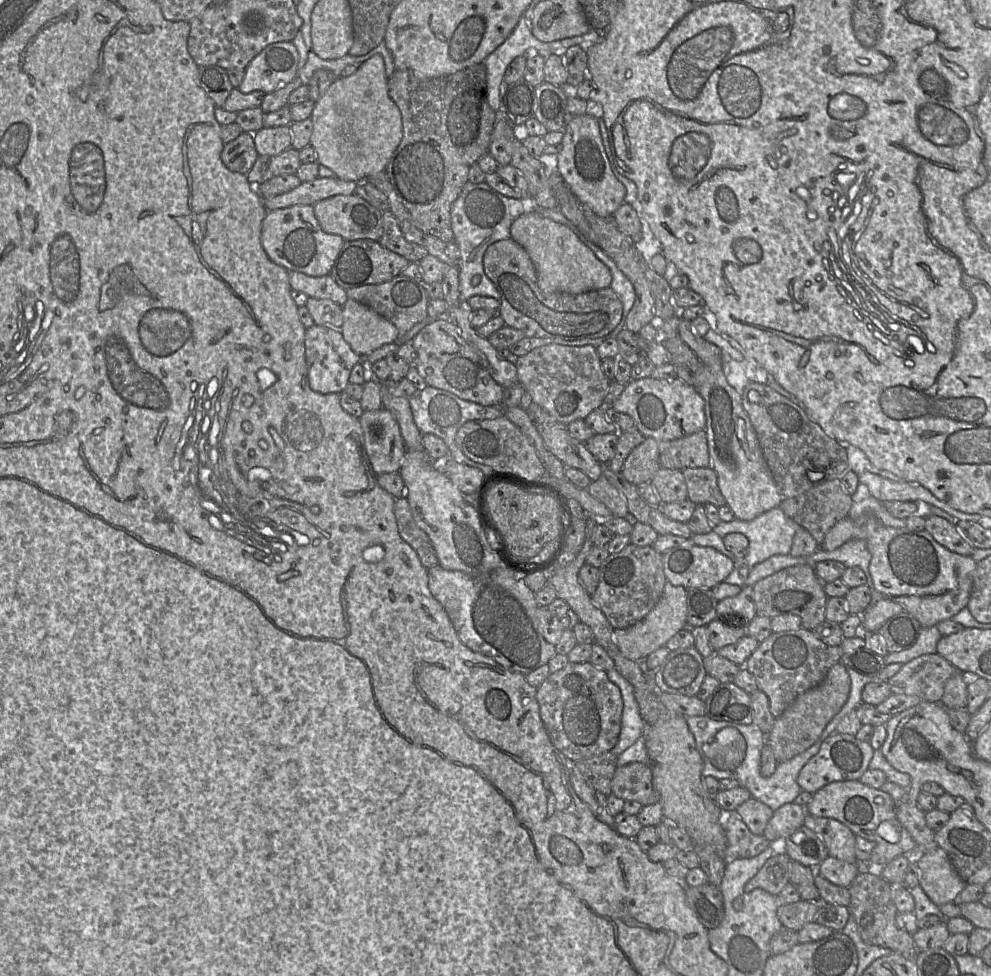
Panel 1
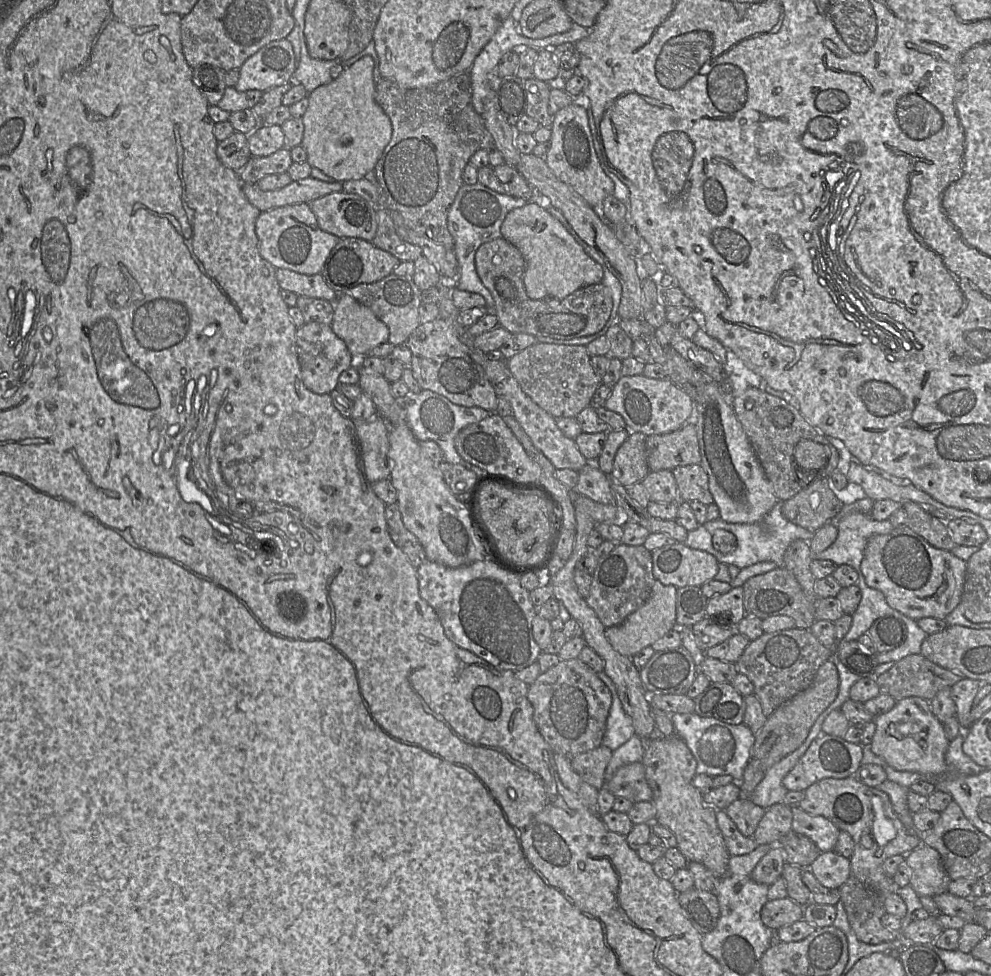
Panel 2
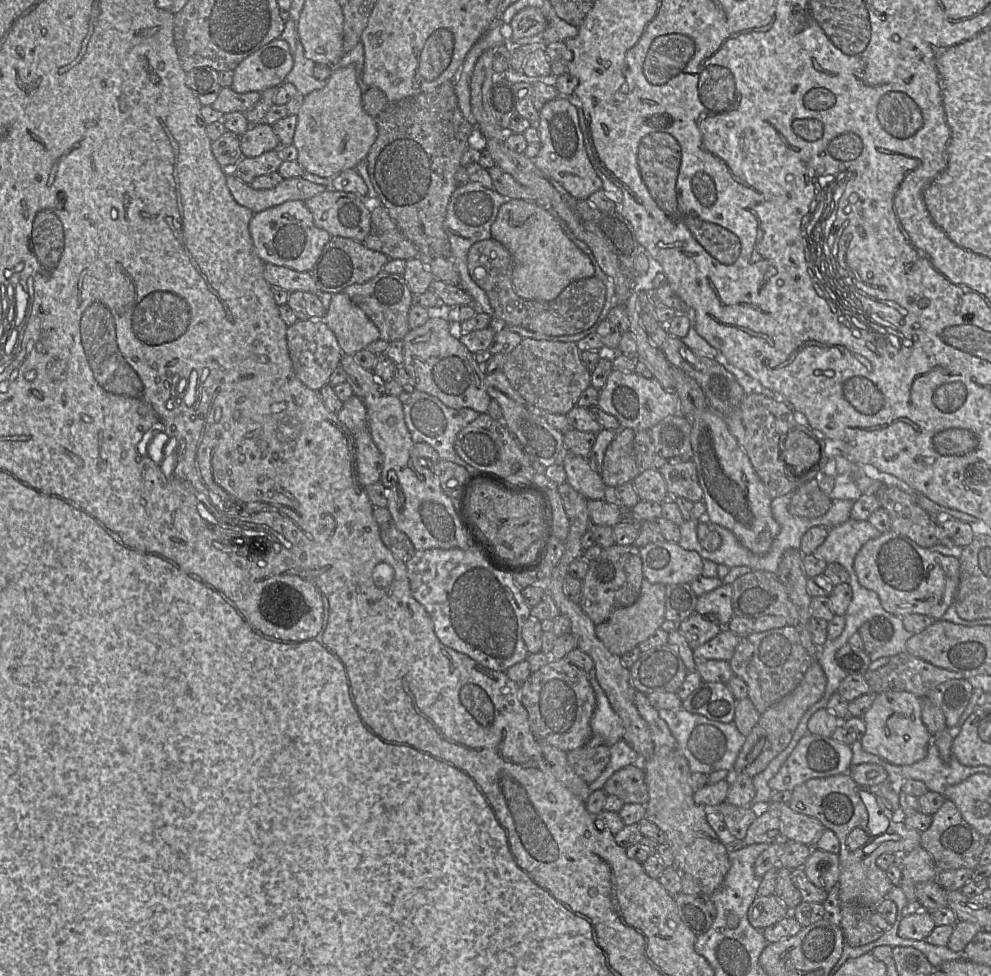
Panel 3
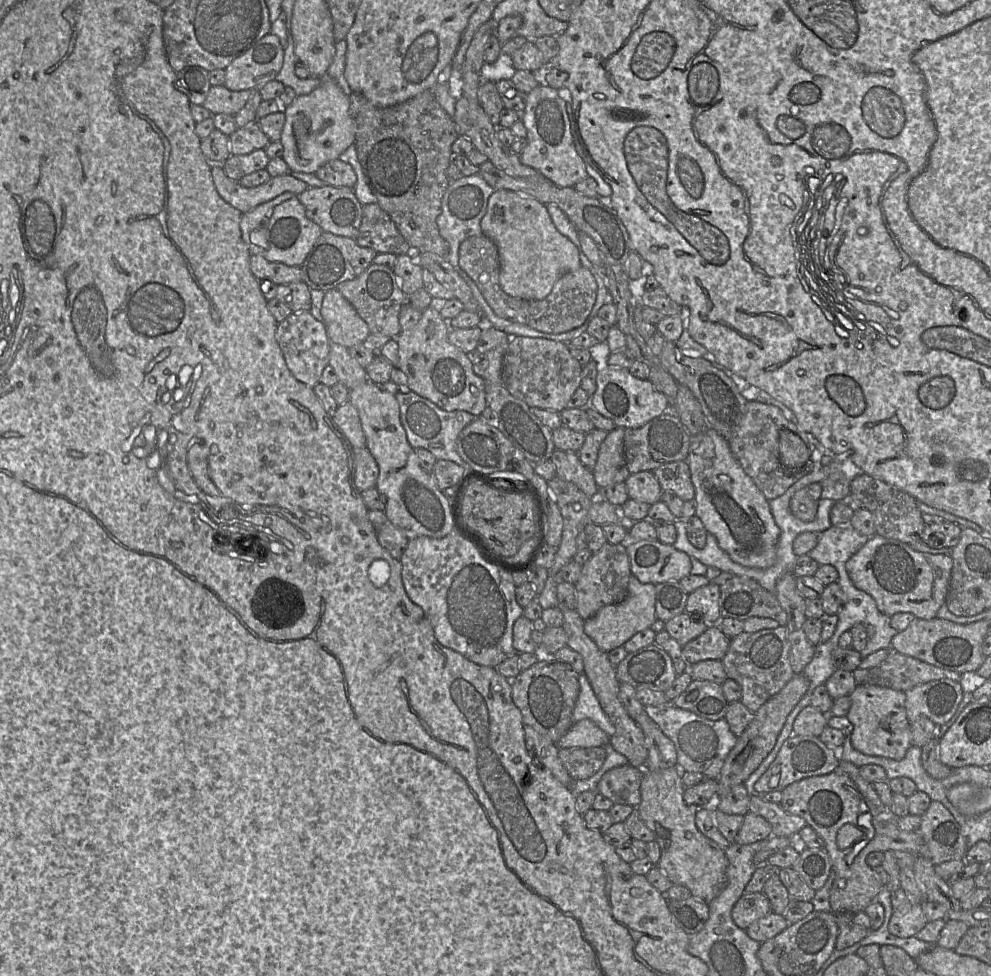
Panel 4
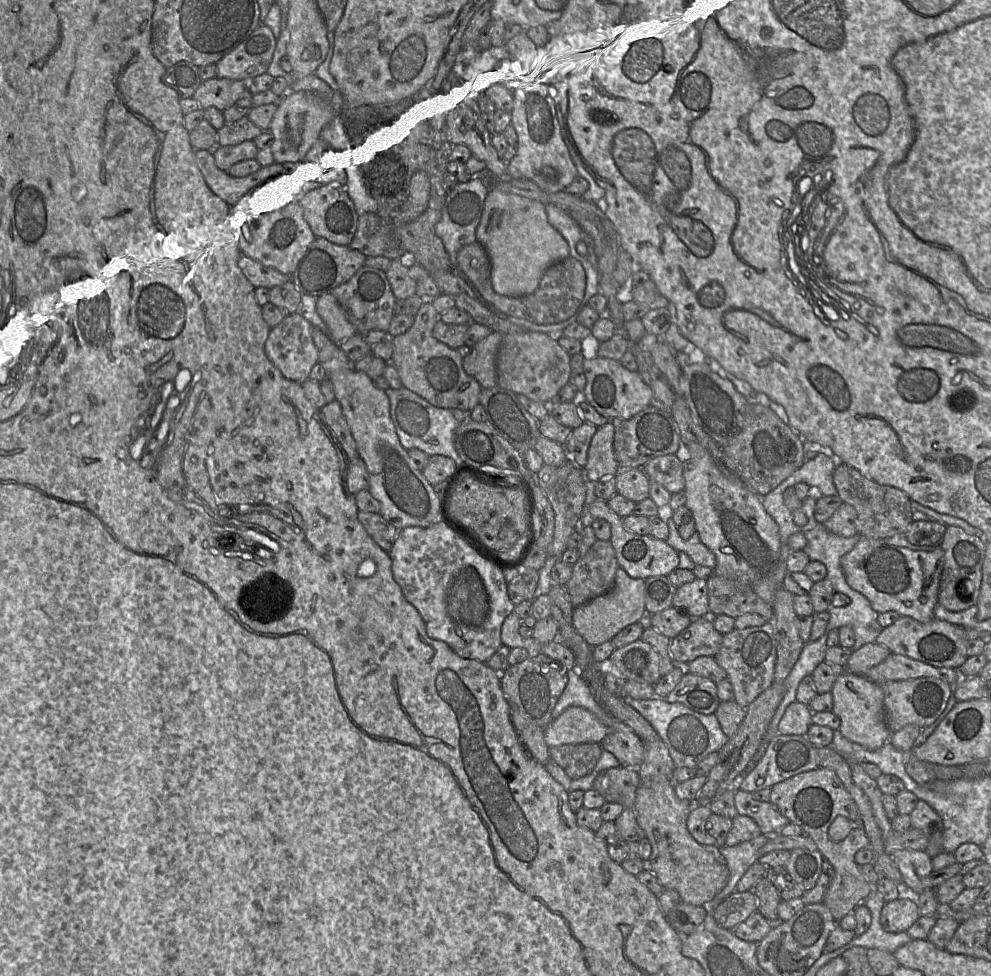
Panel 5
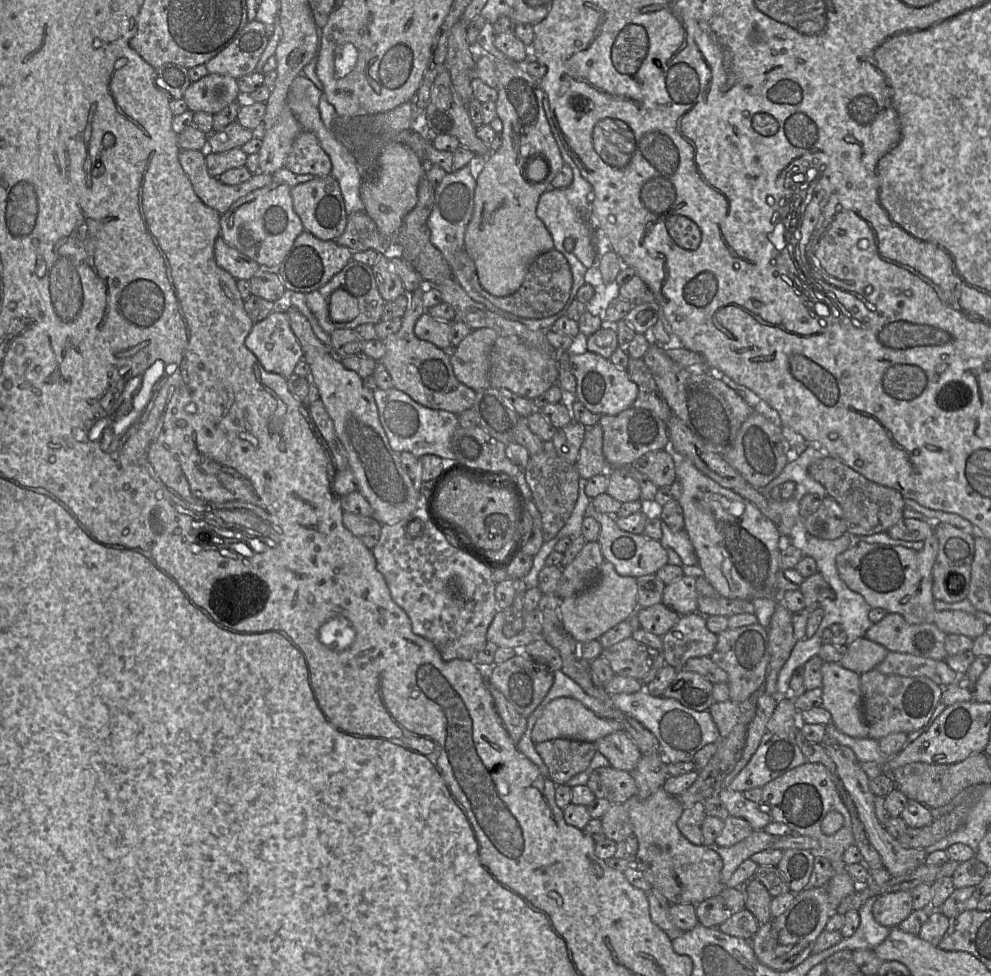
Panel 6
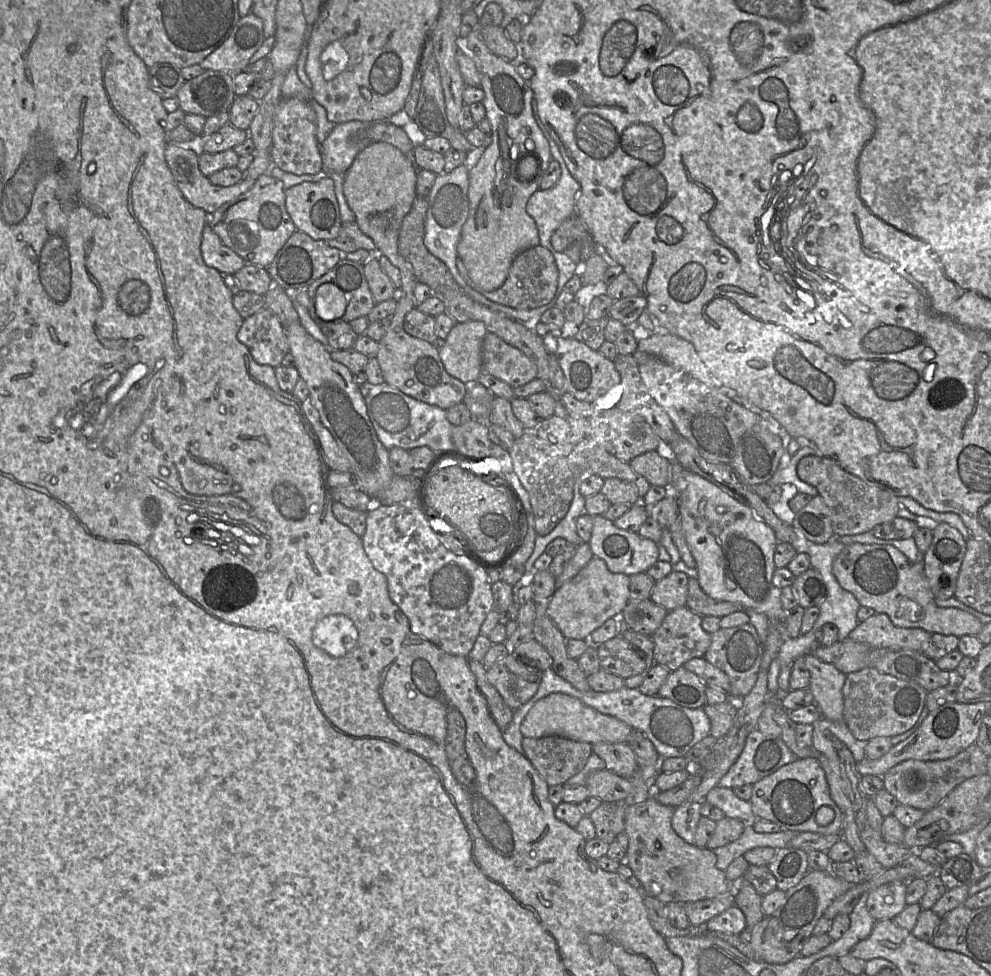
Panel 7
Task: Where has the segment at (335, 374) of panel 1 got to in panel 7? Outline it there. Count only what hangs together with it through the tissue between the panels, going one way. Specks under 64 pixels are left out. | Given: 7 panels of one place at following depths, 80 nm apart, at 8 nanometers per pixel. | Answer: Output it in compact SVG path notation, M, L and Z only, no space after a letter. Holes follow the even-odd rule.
M262 309L244 319L237 338L260 365L276 368L289 354L285 328L279 318L268 309Z

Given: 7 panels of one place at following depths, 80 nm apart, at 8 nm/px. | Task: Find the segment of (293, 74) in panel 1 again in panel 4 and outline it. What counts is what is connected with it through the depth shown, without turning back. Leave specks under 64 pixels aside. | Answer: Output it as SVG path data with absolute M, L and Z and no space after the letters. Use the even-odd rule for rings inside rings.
M268 33L225 68L224 86L233 91L258 90L263 84L275 80L283 66L283 62L284 48L279 37Z

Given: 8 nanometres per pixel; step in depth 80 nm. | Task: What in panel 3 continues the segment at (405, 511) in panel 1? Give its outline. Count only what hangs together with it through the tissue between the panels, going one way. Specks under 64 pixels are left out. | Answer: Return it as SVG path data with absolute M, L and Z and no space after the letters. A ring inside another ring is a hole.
M373 507L373 516L378 524L383 544L400 561L409 561L416 549L410 539L395 526L387 507Z

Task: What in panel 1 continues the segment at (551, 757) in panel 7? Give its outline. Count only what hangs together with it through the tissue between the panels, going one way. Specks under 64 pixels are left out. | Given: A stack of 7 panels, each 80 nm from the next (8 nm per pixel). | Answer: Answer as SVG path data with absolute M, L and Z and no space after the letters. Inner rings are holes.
M611 751L574 763L585 782L598 792L612 794L611 781L617 767L617 756Z

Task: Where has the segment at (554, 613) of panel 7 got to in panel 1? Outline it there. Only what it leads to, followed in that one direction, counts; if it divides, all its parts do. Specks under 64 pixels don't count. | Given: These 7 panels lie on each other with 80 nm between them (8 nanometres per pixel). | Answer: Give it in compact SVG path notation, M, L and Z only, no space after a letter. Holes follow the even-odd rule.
M667 583L658 603L642 620L630 627L614 630L613 642L621 654L629 660L640 663L652 652L664 647L679 631L688 627L686 599L687 589Z

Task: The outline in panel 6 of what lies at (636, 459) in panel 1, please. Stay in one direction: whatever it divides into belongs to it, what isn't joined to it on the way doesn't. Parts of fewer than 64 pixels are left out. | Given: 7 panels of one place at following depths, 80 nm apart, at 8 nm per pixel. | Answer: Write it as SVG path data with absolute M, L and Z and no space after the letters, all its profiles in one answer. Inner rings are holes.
M599 424L587 427L579 456L574 463L580 477L589 479L608 474L612 468L603 454L603 430Z

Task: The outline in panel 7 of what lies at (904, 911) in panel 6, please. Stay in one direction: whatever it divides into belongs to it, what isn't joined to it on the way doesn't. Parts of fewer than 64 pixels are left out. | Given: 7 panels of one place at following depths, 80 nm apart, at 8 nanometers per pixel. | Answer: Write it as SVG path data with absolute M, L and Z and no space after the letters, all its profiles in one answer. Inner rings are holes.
M893 881L879 886L867 896L866 906L877 920L893 920L906 907L906 883Z

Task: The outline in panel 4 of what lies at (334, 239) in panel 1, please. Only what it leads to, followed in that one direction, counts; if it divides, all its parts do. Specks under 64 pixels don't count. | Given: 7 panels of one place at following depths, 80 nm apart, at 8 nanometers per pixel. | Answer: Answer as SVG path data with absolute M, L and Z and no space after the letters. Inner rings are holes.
M291 192L282 193L243 214L240 228L242 238L252 255L293 267L302 265L316 240L323 233L322 228L307 217L306 209L298 196Z

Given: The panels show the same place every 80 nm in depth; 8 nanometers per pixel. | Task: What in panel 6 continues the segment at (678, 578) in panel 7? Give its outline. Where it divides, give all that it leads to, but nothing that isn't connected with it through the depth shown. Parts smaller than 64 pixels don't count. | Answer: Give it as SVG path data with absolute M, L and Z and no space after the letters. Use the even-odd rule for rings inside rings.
M684 575L666 585L661 603L680 616L697 612L696 578Z

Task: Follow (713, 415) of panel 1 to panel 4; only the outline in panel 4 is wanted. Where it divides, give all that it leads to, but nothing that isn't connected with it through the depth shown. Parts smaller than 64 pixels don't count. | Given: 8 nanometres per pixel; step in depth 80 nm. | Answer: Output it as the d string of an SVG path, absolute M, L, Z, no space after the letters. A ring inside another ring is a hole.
M707 428L697 435L690 436L689 453L685 462L689 466L691 481L695 488L693 500L695 515L702 521L707 533L716 538L718 546L734 562L749 568L766 569L771 567L776 561L780 528L771 513L769 500L735 459L728 440L712 428Z

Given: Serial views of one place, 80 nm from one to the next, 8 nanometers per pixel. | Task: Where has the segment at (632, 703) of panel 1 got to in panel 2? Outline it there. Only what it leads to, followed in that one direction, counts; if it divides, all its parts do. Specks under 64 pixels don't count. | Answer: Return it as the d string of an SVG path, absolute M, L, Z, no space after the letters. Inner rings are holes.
M597 673L599 678L610 689L613 700L606 722L606 730L602 745L613 752L635 735L631 718L625 713L620 700L617 697L615 686L605 673Z

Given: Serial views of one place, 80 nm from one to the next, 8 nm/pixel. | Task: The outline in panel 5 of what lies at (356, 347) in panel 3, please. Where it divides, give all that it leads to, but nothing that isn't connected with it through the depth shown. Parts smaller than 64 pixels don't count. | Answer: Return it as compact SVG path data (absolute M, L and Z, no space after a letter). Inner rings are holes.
M331 293L322 294L317 298L316 311L327 326L328 336L338 346L358 333L357 328L350 322L346 312Z

